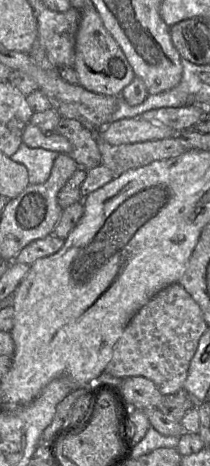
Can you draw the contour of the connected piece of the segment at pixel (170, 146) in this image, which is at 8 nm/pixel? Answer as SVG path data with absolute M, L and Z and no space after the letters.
M95 131L93 133L96 136L97 145L101 153L101 165L109 168L115 177L119 177L128 170L140 168L155 161L177 157L189 150L187 146L177 138L164 138L160 140L151 140L132 144L111 145L100 138L100 131Z

